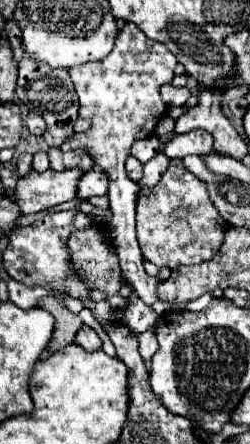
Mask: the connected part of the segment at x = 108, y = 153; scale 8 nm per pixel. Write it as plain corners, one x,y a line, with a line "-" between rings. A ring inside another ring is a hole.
126,23
122,31
116,37
114,49
106,59
94,61
94,63
84,63
76,65
70,69
70,77
74,83
74,89
80,97
80,117
88,119
92,127
86,133
76,133
72,135
60,149
70,151
70,149
84,149
96,165
100,165
106,175
110,177
110,189
108,189
108,199
110,199
110,211
112,211
112,243
116,247
116,253
120,257
120,269
126,277
126,281
134,287
138,297
146,305
154,305
158,301
156,295
156,285
160,283
158,277
146,275
142,267
142,253
136,241
136,227
134,227
134,217
136,217
136,195
140,187
126,175
124,161
130,155
130,145
136,139
144,139
150,133
154,133
156,123
160,121
162,115
166,115
168,107
162,103
160,97
160,87
164,83
170,83
174,77
174,67
178,59
174,53
168,51
158,41
148,39
134,23

